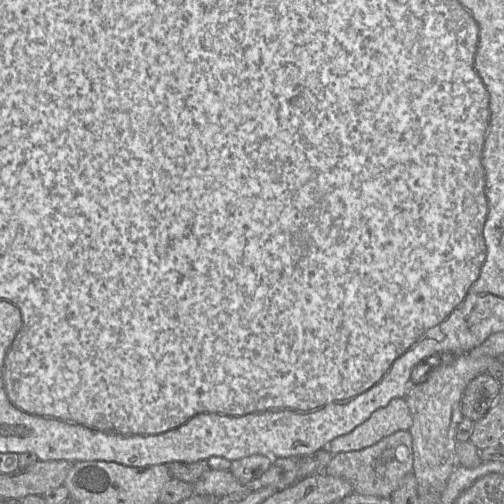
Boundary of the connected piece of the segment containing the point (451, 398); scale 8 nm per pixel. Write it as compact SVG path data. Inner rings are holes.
M470 351L453 357L439 359L437 367L430 367L429 374L409 389L405 399L412 414L410 433L413 439L413 474L418 485L418 497L442 495L447 481L457 465L455 438L462 421L461 398L468 383L476 376L486 373L495 361L494 357L471 357Z

